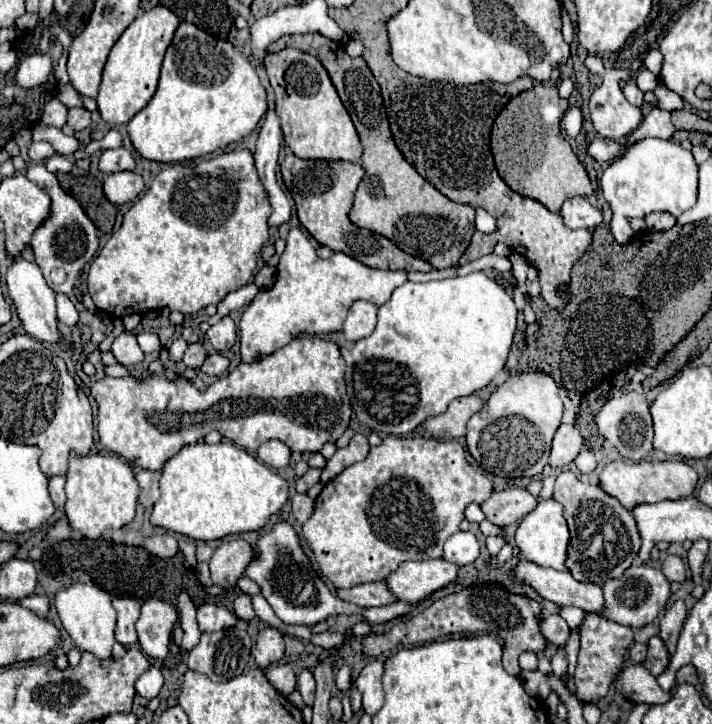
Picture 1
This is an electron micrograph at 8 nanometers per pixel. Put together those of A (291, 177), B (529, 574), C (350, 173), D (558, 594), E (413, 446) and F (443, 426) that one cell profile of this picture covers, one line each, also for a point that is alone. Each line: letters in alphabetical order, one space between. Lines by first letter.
A C
B D
E
F

